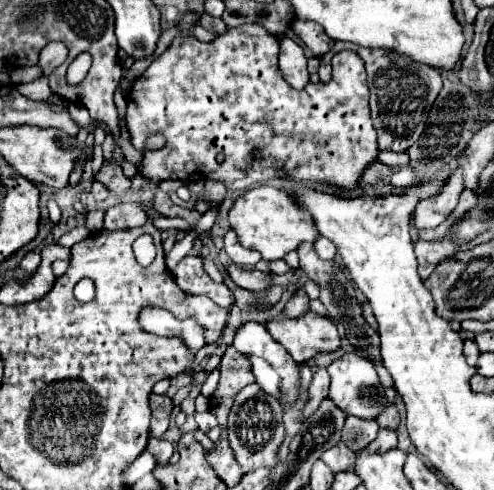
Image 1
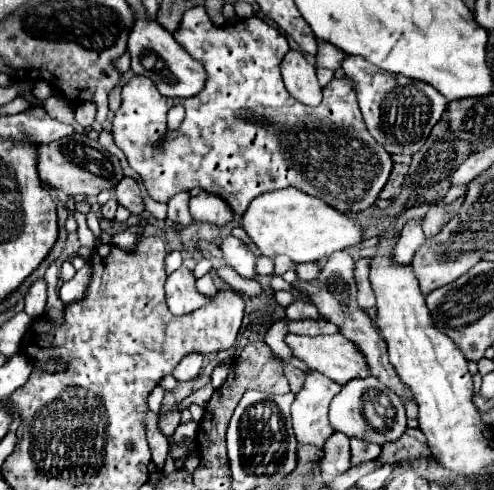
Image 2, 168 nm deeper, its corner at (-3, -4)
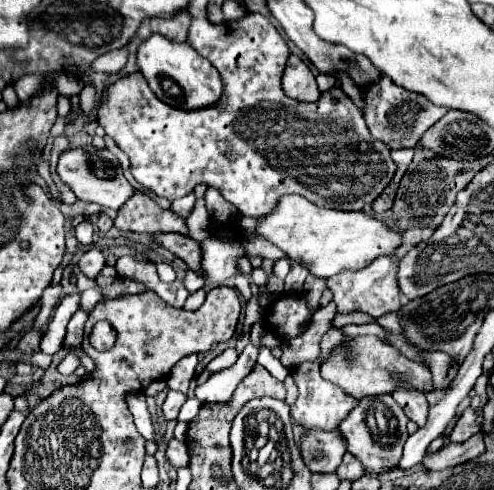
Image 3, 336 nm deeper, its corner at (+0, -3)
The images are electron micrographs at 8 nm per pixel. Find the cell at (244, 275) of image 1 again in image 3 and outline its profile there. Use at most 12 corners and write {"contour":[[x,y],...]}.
{"contour":[[183,233],[157,241],[201,275],[201,245]]}

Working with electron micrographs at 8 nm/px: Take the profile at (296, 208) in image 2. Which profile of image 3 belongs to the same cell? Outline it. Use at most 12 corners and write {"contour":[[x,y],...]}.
{"contour":[[285,195],[257,235],[315,277],[391,255],[399,233],[365,213]]}

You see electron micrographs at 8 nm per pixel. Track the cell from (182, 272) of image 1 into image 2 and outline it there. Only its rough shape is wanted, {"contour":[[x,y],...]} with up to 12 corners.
{"contour":[[184,266],[166,280],[166,304],[176,316],[210,300],[196,292],[194,274]]}

